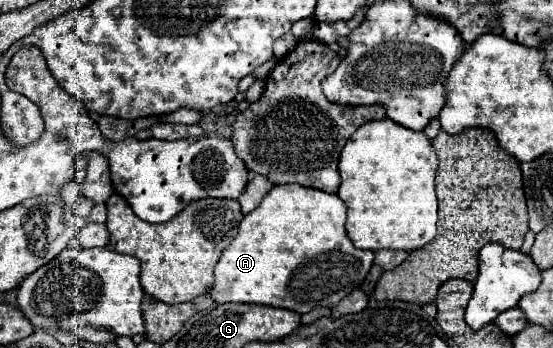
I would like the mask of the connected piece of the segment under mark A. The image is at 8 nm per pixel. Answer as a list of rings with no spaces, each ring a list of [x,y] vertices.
[[[299,184],[275,186],[263,204],[243,218],[239,234],[233,244],[221,254],[215,268],[215,284],[209,294],[215,302],[243,302],[243,304],[263,304],[273,308],[285,308],[305,314],[317,306],[335,306],[345,296],[365,280],[371,264],[373,252],[365,252],[353,246],[345,230],[347,206],[337,194],[327,194],[323,190],[305,188]]]

